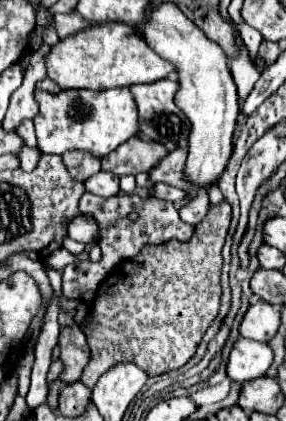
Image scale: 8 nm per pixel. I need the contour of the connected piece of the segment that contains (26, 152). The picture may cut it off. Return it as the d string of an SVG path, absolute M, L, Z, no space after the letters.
M23 146L21 152L19 152L19 158L21 158L21 168L23 168L25 172L31 172L31 170L37 166L37 160L41 158L41 150Z

